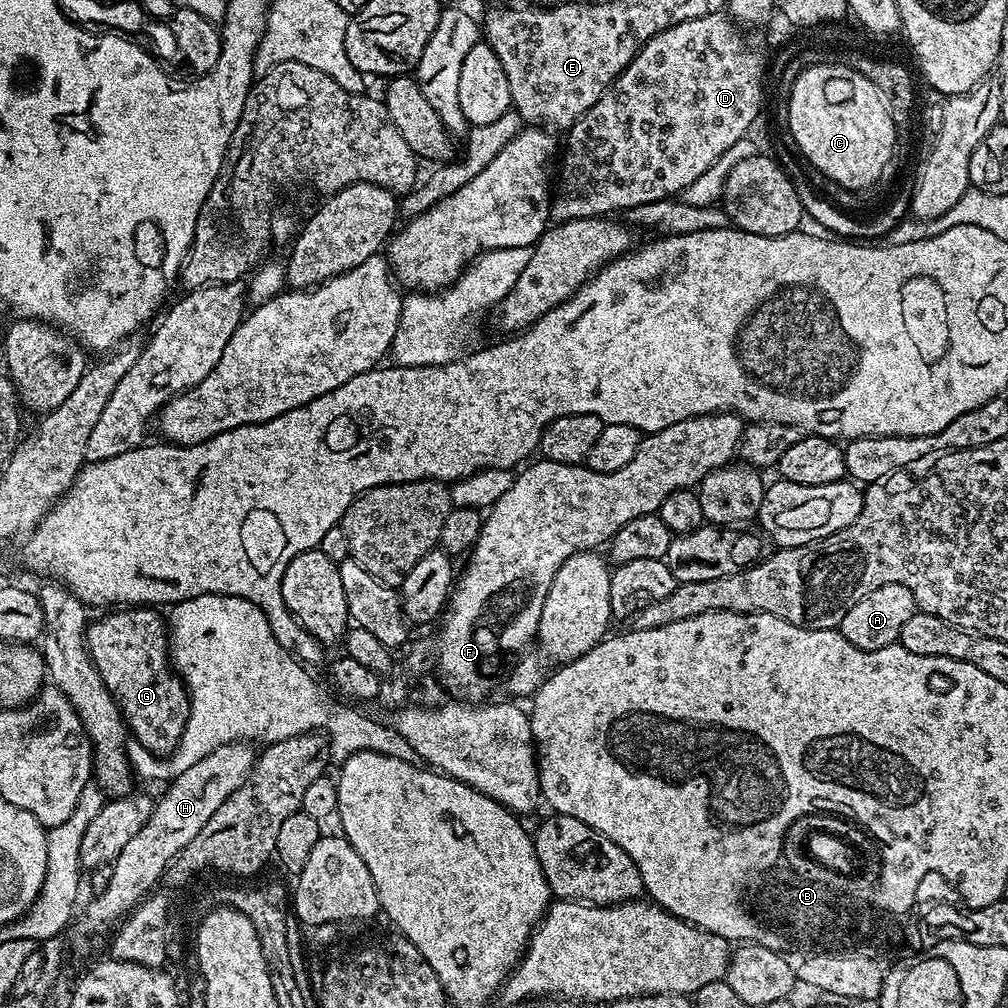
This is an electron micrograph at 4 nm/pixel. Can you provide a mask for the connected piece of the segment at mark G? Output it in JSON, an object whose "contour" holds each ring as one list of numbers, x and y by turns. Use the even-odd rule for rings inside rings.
{"contour":[[124,606,119,610,109,612,112,612,109,616,104,616,101,620,93,619,88,627,84,629,84,644,88,647,88,654,92,659,92,664,98,670,102,682,108,688,108,693,115,698,116,704,120,708,120,715,124,718,131,739,137,744,146,746,146,750,150,750,154,755,165,757,180,744,182,730,188,717,188,689,184,687,183,680,181,680,170,667,170,632,166,627,165,617,163,615,159,616,159,614,156,613,159,611,152,606]]}

